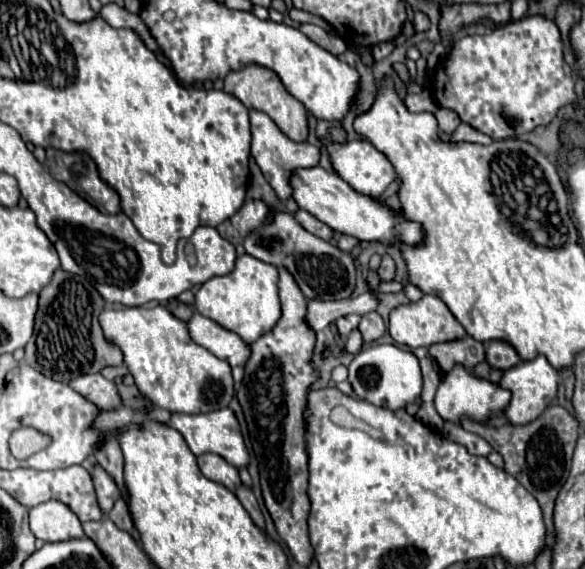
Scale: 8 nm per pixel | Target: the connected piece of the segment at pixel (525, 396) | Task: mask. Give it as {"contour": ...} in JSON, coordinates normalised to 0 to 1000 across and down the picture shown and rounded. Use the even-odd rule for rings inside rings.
{"contour":[[[921,624],[911,634],[891,634],[880,645],[860,652],[860,663],[853,670],[853,680],[874,687],[874,705],[863,715],[863,733],[874,747],[901,747],[915,740],[949,701],[952,694],[952,652],[942,645],[942,638]]]}

